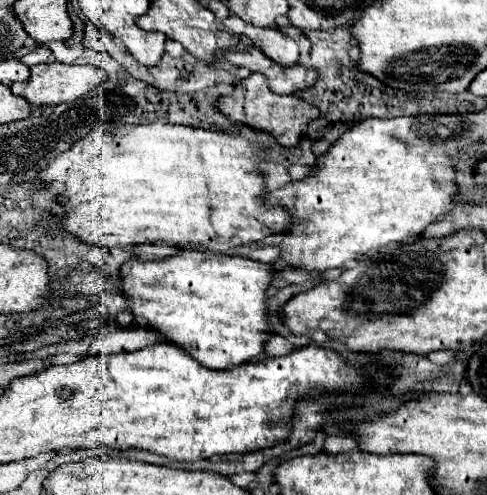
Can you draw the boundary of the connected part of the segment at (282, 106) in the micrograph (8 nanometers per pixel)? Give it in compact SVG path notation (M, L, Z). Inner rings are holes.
M250 73L246 79L238 81L234 85L234 93L220 97L216 101L216 107L234 123L242 123L248 125L250 129L270 133L282 147L296 147L300 143L306 125L320 115L316 113L316 107L308 105L306 101L300 101L300 97L276 95L270 89L266 89L266 81L264 77L260 77L260 73Z

